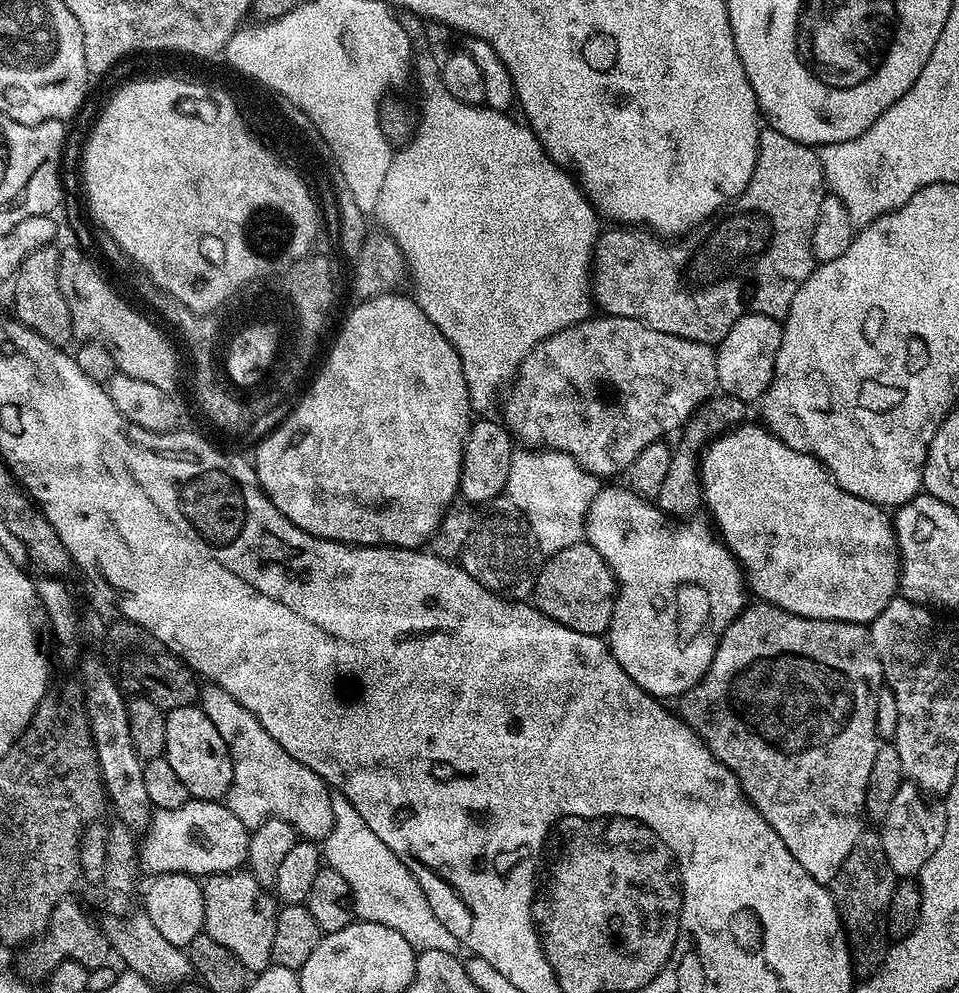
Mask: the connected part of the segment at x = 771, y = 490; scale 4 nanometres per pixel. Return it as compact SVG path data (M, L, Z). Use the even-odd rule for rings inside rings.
M741 422L735 428L715 437L705 447L700 462L700 486L702 500L706 505L707 515L714 525L721 541L741 566L747 587L757 601L765 604L773 604L790 614L798 614L815 620L845 620L851 624L871 625L872 619L894 599L898 592L900 579L900 562L896 546L896 529L889 513L881 509L878 504L871 504L836 485L831 472L820 461L812 457L811 452L799 452L791 448L786 442L782 442L776 435L768 431L763 423L748 424Z

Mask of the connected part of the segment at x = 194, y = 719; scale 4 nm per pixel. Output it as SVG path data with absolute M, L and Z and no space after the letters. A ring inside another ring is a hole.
M196 704L167 709L164 721L166 742L163 757L178 773L178 779L182 786L186 786L189 797L194 800L223 801L232 781L232 759L214 722L210 722L210 718L206 718L204 711Z

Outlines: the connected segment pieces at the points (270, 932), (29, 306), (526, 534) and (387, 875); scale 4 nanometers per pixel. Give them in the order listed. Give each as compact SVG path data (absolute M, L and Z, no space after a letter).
M247 870L223 872L207 877L202 884L204 890L204 932L219 942L246 966L249 973L264 971L272 964L274 948L274 926L278 901L271 891L260 887L260 883Z
M45 246L35 248L26 259L20 263L14 279L11 281L12 304L16 307L15 319L26 324L57 346L67 345L67 340L73 339L72 323L70 322L70 306L66 306L66 298L62 298L62 290L58 286L58 262L60 248Z
M501 494L479 505L476 525L466 546L460 551L458 563L483 588L488 588L497 596L524 602L531 597L545 559L545 553L538 546L538 538L534 538L530 522L522 510L514 506L507 494Z
M338 791L332 792L332 809L334 810L334 822L330 834L322 841L322 856L327 867L338 870L342 878L346 878L346 886L352 891L352 907L355 915L362 920L378 922L382 926L390 926L390 930L398 930L406 942L415 948L417 953L426 950L446 950L447 952L459 953L462 945L442 922L438 922L434 910L430 910L430 902L426 902L426 894L422 894L422 886L406 870L406 866L366 826L362 814L354 810L350 798L346 798Z

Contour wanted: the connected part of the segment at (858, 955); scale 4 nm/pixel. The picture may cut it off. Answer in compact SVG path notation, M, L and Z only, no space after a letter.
M861 831L858 842L854 842L854 850L846 854L846 862L842 862L830 885L836 909L840 911L844 935L848 938L848 951L852 953L857 977L873 976L888 953L888 907L890 898L894 898L897 883L898 877L886 858L886 850L882 850L879 835L875 831Z

